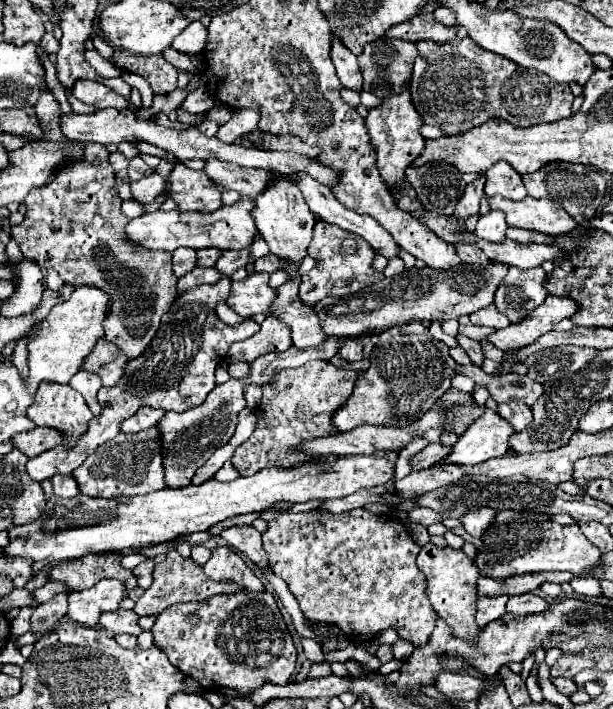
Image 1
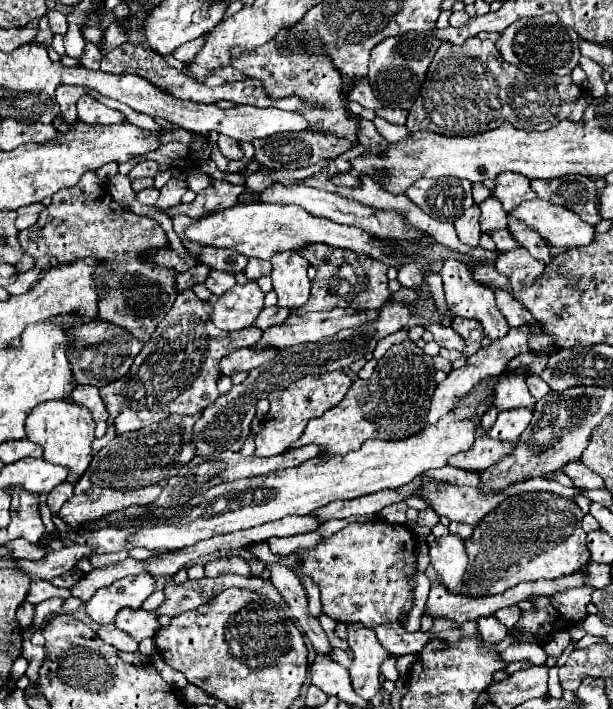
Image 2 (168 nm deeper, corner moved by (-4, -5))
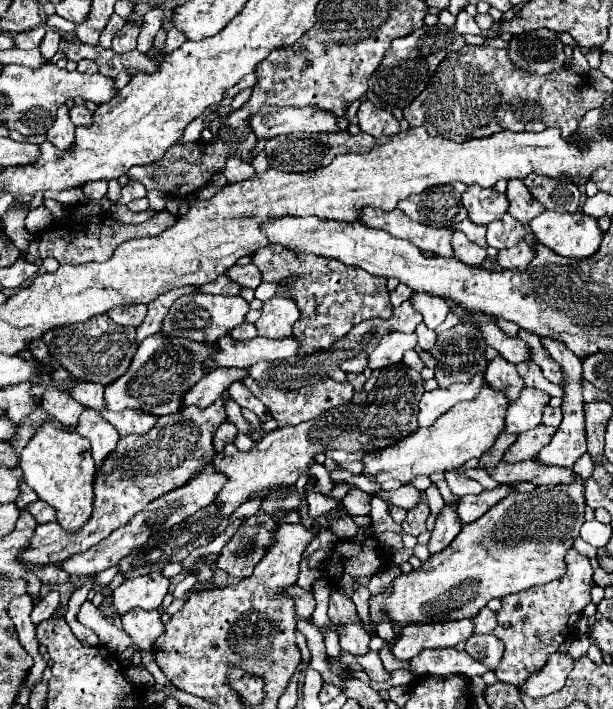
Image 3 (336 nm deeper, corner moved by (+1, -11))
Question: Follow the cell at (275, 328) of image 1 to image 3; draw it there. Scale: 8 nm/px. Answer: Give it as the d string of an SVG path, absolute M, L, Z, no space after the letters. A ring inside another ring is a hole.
M217 367L213 371L209 371L207 375L201 377L201 381L189 389L185 393L185 407L187 405L195 405L195 407L209 407L215 403L215 399L221 397L223 391L227 391L227 387L233 381L245 379L247 369L233 369L233 367Z

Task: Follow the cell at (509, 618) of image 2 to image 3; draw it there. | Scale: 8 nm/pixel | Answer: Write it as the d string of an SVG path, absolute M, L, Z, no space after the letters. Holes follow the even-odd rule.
M483 607L475 617L475 633L491 633L497 627L497 613Z

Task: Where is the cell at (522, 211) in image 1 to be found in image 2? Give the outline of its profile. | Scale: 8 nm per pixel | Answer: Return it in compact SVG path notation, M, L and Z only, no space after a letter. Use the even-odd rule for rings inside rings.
M532 199L518 205L512 217L528 223L544 241L558 249L588 245L596 233L594 225L588 225L570 209L544 199Z

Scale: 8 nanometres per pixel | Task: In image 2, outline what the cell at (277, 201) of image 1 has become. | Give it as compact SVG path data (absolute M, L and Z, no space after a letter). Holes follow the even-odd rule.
M296 251L276 253L272 259L272 283L278 295L278 307L300 309L310 297L310 279L306 275L308 261Z

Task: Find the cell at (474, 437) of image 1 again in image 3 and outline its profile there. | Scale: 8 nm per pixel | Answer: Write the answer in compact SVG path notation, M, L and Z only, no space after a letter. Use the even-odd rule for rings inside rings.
M523 387L517 401L513 401L505 415L505 429L503 433L525 433L541 423L543 407L549 403L549 395L545 391Z

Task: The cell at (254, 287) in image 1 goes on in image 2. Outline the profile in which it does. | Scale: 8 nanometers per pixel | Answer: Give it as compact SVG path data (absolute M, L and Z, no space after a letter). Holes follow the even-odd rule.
M250 281L246 285L234 285L234 289L220 297L212 295L208 301L212 307L212 323L220 329L236 331L254 323L264 307L264 293L256 281Z

